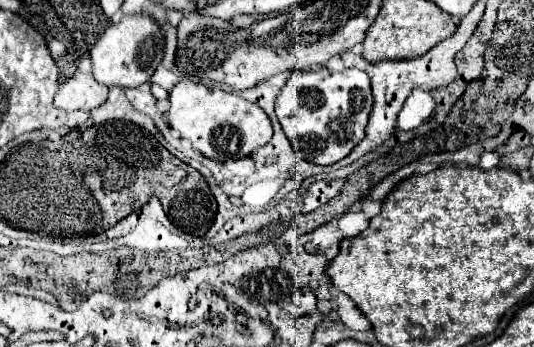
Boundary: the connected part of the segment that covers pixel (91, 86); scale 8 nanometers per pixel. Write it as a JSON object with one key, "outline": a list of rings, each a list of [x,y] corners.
{"outline":[[[79,72],[59,86],[55,94],[55,106],[63,110],[89,112],[101,106],[107,100],[107,94],[109,94],[109,88],[99,84],[91,72]]]}

